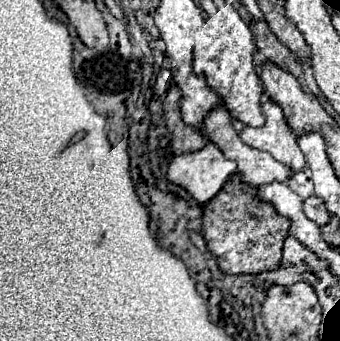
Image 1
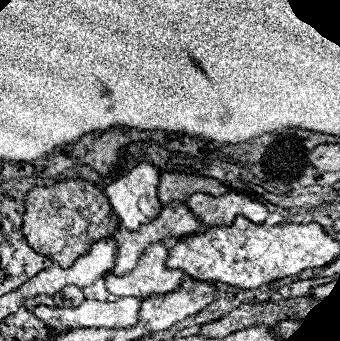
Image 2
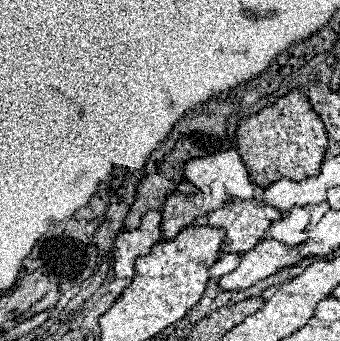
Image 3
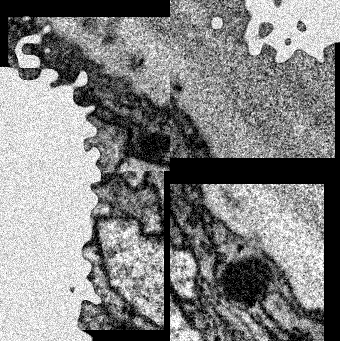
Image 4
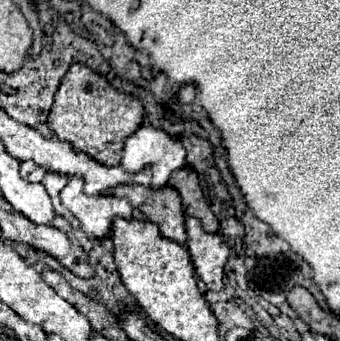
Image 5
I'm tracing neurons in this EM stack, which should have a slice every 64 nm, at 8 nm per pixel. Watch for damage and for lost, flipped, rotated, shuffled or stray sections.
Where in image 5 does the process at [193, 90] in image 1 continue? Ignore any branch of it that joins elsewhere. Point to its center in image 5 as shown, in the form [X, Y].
[209, 253]

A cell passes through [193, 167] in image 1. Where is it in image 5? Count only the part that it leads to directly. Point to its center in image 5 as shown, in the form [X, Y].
[151, 146]

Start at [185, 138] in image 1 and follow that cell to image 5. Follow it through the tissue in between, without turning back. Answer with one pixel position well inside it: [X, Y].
[186, 180]

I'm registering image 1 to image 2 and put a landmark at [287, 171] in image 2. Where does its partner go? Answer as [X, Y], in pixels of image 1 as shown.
[117, 63]

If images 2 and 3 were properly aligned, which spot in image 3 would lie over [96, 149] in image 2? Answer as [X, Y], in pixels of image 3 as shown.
[211, 118]

